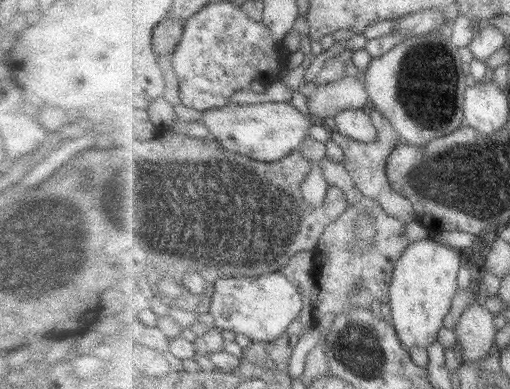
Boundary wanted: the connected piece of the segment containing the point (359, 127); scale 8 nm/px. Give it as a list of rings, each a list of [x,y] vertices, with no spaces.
[[[345,110],[334,116],[337,130],[355,141],[370,143],[379,136],[379,130],[370,112],[365,110]]]

